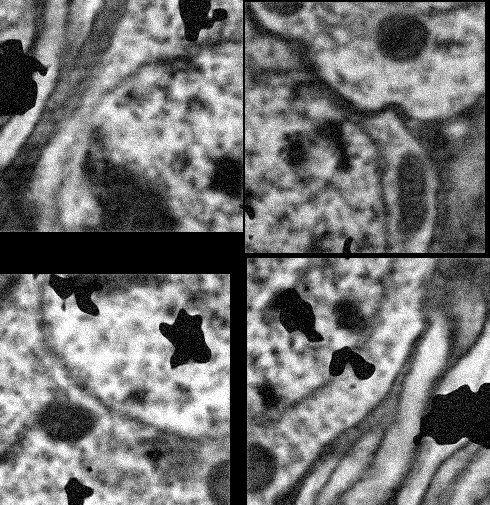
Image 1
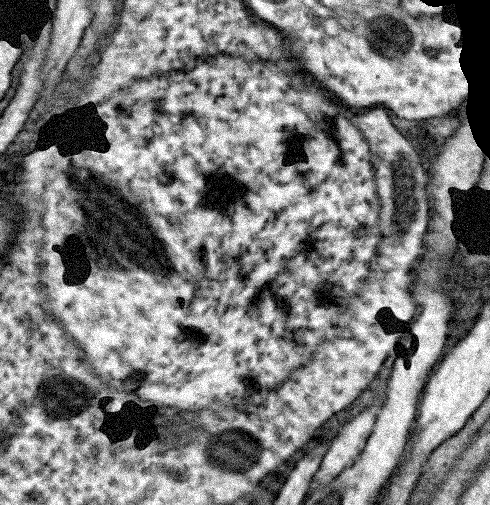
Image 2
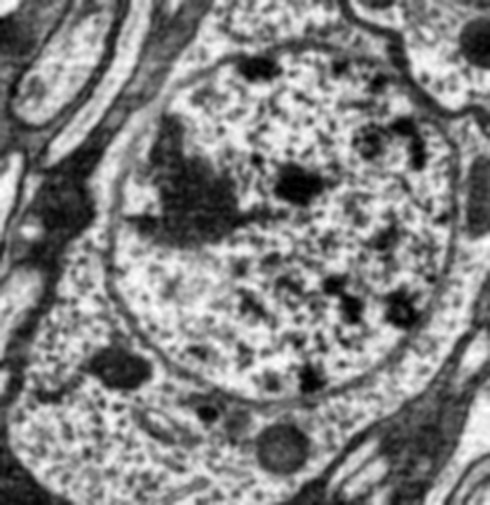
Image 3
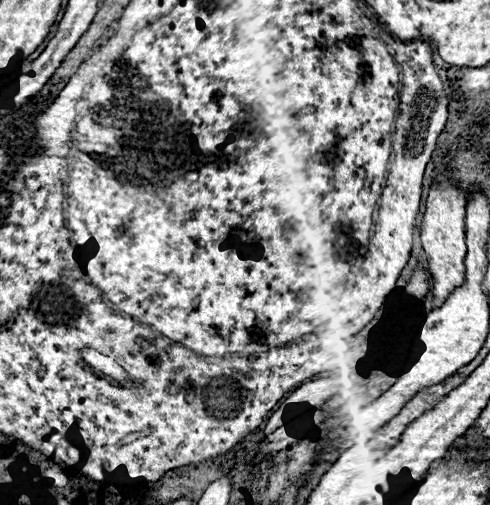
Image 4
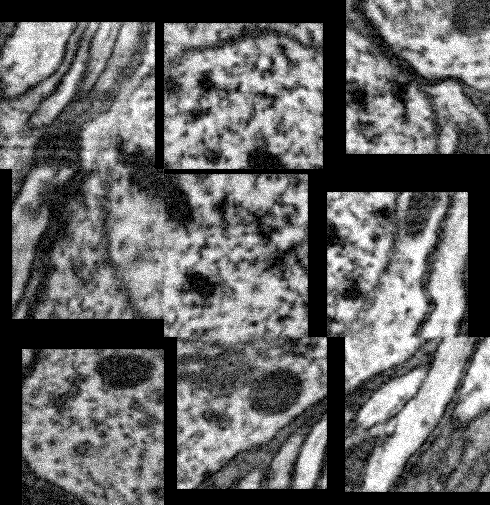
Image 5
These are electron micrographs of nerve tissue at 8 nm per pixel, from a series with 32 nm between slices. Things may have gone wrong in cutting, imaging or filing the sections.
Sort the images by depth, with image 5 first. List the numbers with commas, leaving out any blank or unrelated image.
5, 2, 1, 3, 4

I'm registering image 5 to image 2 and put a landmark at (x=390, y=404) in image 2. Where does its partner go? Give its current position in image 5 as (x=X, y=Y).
(x=435, y=371)

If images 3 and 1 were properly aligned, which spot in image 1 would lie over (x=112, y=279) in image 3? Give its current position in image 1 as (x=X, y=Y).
(x=44, y=334)

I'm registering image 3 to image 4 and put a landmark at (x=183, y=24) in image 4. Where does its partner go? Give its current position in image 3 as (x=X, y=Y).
(x=223, y=85)

